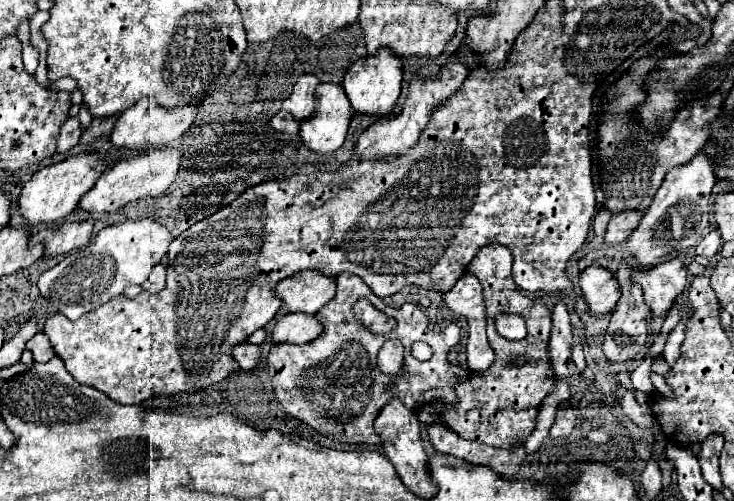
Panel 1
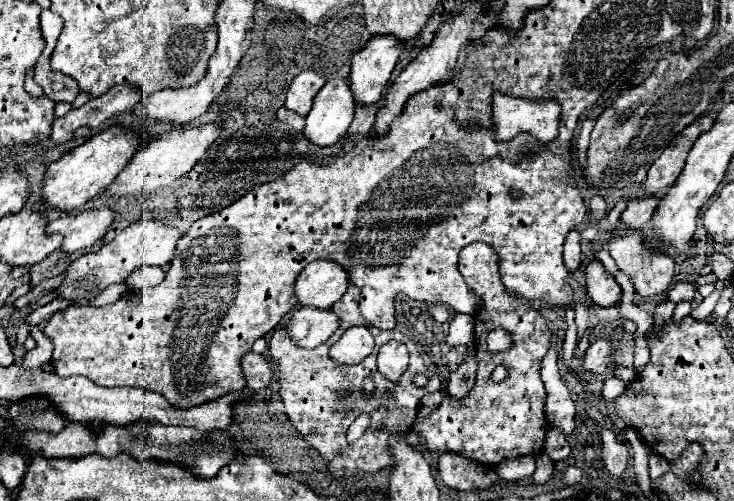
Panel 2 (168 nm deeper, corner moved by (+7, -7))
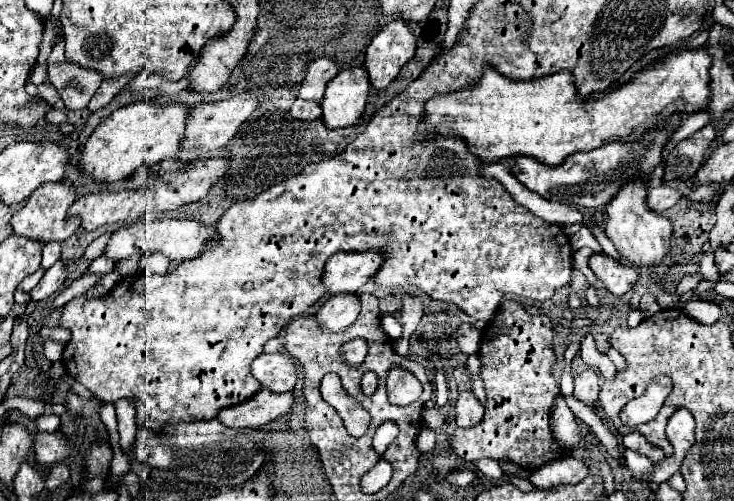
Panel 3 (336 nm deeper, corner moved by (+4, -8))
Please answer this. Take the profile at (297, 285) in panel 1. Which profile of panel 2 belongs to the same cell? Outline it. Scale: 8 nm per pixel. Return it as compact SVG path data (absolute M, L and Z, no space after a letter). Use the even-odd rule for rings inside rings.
M314 261L296 279L300 305L330 309L348 289L348 271L336 261Z

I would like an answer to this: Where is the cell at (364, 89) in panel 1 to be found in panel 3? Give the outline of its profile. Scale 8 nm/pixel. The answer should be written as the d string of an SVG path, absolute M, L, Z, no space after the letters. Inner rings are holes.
M393 20L389 22L377 36L373 36L367 52L365 52L365 70L369 74L369 82L371 88L387 88L399 74L399 70L403 68L403 64L407 60L411 60L415 54L415 36L411 34L409 26L403 20Z

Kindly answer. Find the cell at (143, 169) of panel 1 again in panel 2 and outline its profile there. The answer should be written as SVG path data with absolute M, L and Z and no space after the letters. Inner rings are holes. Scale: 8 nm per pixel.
M206 123L200 127L192 127L192 129L176 127L170 133L162 135L158 139L152 139L148 143L148 147L140 147L134 153L134 157L130 159L126 169L110 183L106 193L110 193L110 195L142 195L142 193L158 191L158 189L170 185L178 177L186 175L198 161L202 161L206 149L218 139L218 135L220 135L220 125Z

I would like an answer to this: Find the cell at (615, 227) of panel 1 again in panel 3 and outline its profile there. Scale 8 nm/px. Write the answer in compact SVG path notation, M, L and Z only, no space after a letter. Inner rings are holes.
M659 186L659 188L653 188L647 196L647 206L653 210L653 212L663 212L667 208L671 208L677 200L681 198L681 192L675 190L675 188L667 188L667 186Z

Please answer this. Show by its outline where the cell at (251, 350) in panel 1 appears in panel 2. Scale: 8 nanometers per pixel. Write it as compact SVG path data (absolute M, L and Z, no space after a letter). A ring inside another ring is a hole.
M252 351L242 357L242 371L248 381L248 387L254 391L268 387L274 377L274 367L272 367L270 359L264 355L256 355Z

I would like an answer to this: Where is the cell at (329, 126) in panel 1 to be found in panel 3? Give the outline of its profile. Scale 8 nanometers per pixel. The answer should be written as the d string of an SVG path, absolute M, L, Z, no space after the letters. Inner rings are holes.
M363 66L339 72L327 84L325 96L321 100L325 128L337 130L353 126L365 110L367 94L369 94L369 84Z

